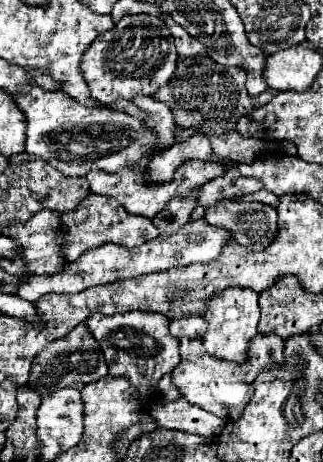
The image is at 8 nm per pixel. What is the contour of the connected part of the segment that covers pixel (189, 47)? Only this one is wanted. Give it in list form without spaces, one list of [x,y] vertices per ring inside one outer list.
[[[164,17],[164,21],[170,27],[170,33],[176,37],[176,49],[178,49],[180,57],[206,55],[206,47],[198,39],[190,36],[180,25],[174,25],[174,21],[170,21],[168,17]]]

